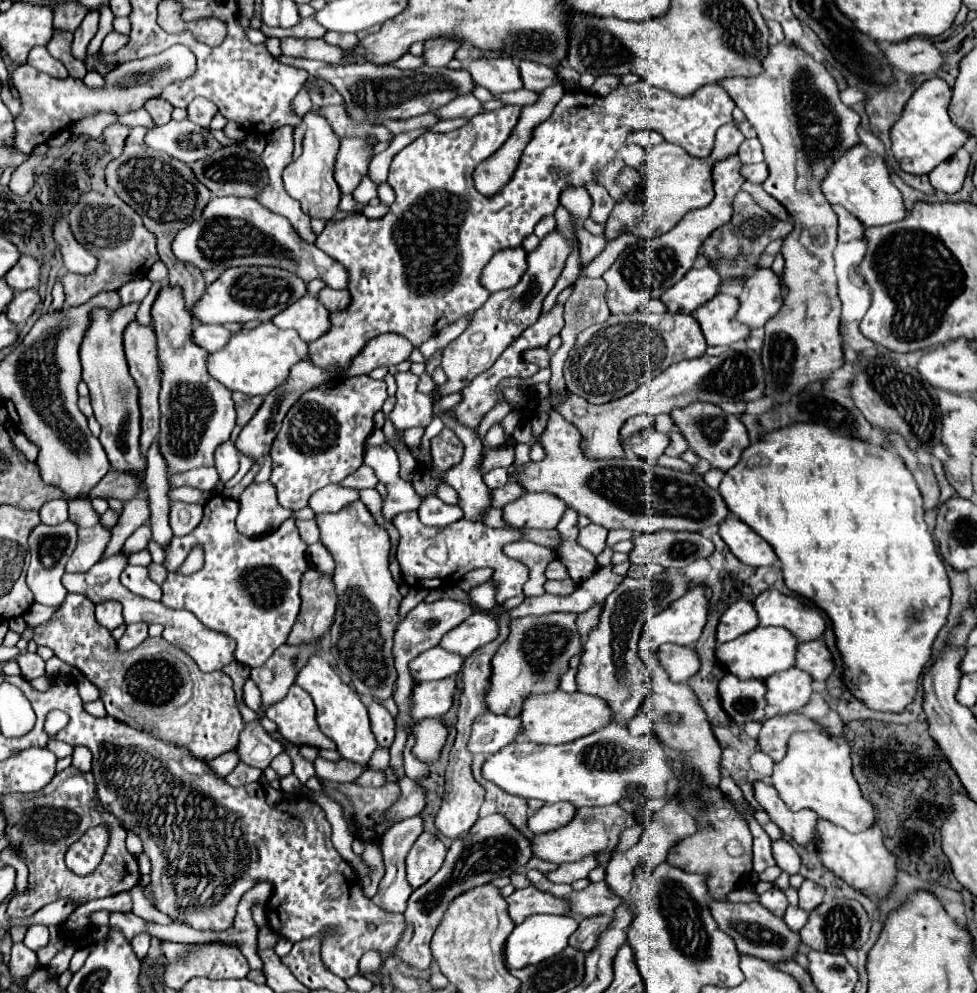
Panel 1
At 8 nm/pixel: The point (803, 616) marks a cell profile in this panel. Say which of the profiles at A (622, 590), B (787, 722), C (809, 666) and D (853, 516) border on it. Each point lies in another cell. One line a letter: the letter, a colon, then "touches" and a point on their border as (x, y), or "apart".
A: apart
B: apart
C: touches (809, 639)
D: touches (815, 606)

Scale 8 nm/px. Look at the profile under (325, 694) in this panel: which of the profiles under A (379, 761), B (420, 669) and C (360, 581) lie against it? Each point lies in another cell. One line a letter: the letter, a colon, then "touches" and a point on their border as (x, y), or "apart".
A: touches (371, 755)
B: apart
C: touches (355, 690)

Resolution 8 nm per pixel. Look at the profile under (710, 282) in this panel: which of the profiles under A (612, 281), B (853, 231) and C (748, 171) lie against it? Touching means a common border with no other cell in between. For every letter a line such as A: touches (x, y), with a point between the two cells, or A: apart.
A: touches (675, 283)
B: apart
C: apart

